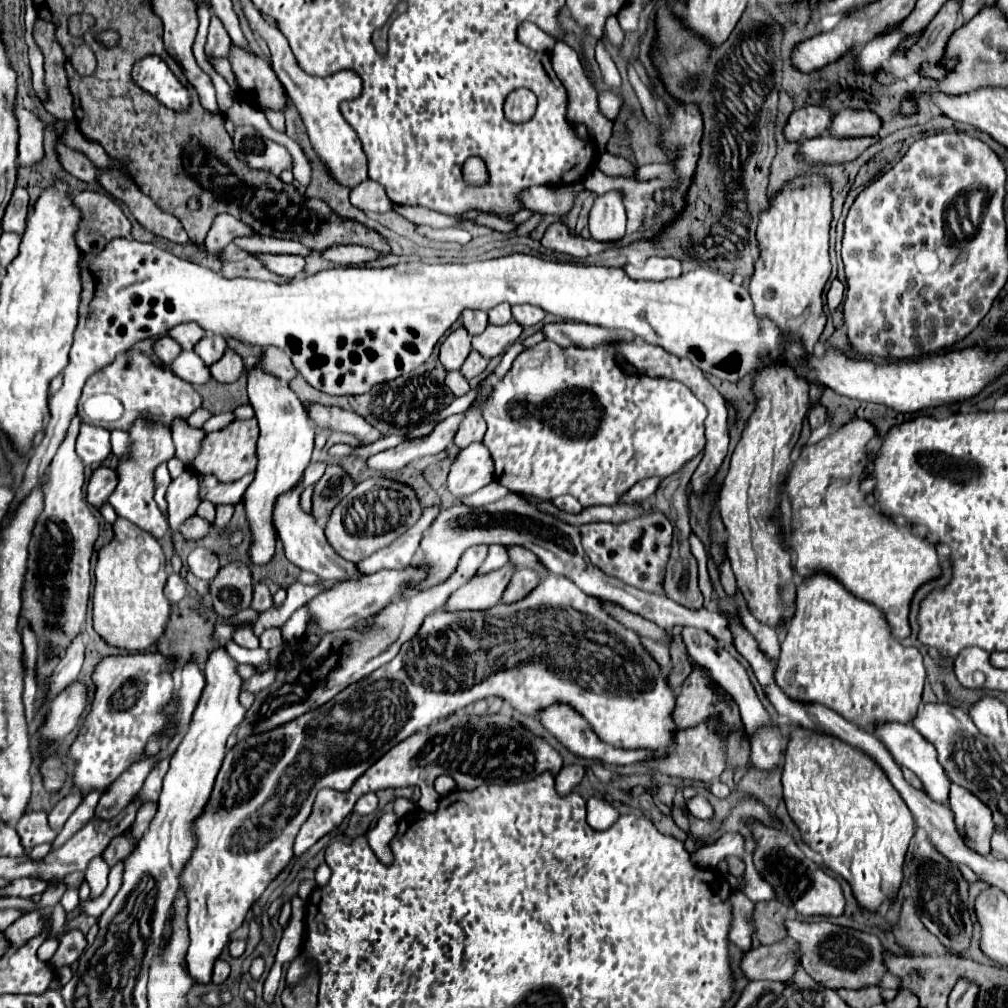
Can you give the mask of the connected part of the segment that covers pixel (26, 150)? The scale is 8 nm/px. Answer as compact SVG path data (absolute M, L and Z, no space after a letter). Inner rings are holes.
M15 109L15 117L19 123L19 167L31 167L39 163L45 155L43 151L43 123L37 119L35 113L25 109Z

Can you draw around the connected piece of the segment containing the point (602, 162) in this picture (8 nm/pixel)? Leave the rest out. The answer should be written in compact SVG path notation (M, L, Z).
M599 153L597 157L597 169L603 171L605 175L623 175L623 177L631 177L633 175L633 167L631 163L625 159L625 157L617 157L617 155L611 155L611 153Z

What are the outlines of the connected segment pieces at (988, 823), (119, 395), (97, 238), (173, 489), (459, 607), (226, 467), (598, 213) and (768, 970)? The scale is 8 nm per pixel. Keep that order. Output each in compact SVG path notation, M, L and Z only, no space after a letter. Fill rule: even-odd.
M955 783L951 785L949 805L955 815L957 831L963 835L967 847L989 855L989 837L995 831L991 811L971 791Z
M127 351L127 353L121 353L111 365L107 365L105 369L99 369L99 373L95 373L95 375L91 375L91 379L87 379L87 385L83 387L83 395L81 395L81 401L79 401L79 415L81 415L81 419L85 419L87 423L101 425L101 427L105 427L105 429L123 429L123 431L127 431L129 425L135 421L135 417L145 417L145 419L149 419L149 421L163 421L165 425L171 425L171 419L175 419L175 417L187 419L187 417L189 417L195 409L199 409L199 407L201 407L201 395L195 393L193 387L191 387L187 381L183 381L183 379L179 379L175 373L171 373L169 367L165 367L165 369L155 367L155 365L151 363L151 359L145 357L145 355L141 355L139 351ZM101 393L113 395L117 401L121 401L121 405L123 405L123 415L121 415L119 419L115 419L115 421L89 421L89 419L85 419L85 415L83 415L83 403L85 403L89 397L101 395Z
M87 189L73 197L73 205L81 211L81 221L75 233L75 241L81 251L99 251L105 241L129 237L131 221L125 217L115 199Z
M183 473L181 477L171 479L167 491L165 491L165 501L169 505L169 525L173 531L177 531L177 527L191 517L199 503L199 477L193 473Z
M505 565L487 575L477 575L459 587L445 603L443 611L487 611L501 601L501 595L513 575L513 567Z
M255 419L233 421L227 427L223 427L221 431L207 433L205 439L201 441L199 455L191 463L193 473L197 473L197 475L213 475L223 483L241 479L245 473L255 471L255 465L257 465L257 453L255 453L257 437L259 437L259 425L257 425Z
M621 191L599 195L589 213L591 237L597 241L615 241L625 235L625 207Z
M789 937L773 943L749 949L741 957L741 971L747 979L769 979L769 981L791 981L793 959L797 959L797 945Z

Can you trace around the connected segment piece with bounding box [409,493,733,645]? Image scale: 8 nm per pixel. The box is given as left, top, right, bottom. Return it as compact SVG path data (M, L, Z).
M507 493L507 497L503 497L491 505L483 505L483 507L469 507L469 505L459 503L449 509L441 509L437 519L431 523L431 527L427 529L427 533L421 539L421 559L417 561L417 567L425 569L427 577L419 583L411 583L409 591L423 591L423 589L429 589L429 587L435 587L435 585L447 581L455 573L465 549L469 549L471 545L477 545L477 543L485 543L485 545L519 543L519 545L535 551L539 561L547 567L549 573L571 579L587 595L613 601L613 603L629 609L631 613L637 613L637 615L657 623L659 627L663 627L667 631L671 631L675 625L697 627L697 629L707 631L717 641L725 641L727 645L733 645L733 633L729 629L729 623L719 611L715 611L713 607L689 609L685 605L671 601L669 597L655 597L655 593L643 593L643 591L603 573L599 567L595 567L587 561L587 555L583 553L583 547L579 541L579 531L575 527L571 527L551 515L539 513L537 509L527 505L517 493Z

